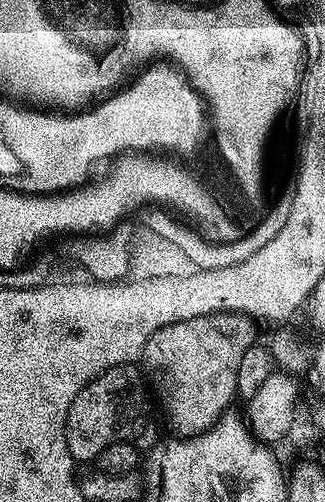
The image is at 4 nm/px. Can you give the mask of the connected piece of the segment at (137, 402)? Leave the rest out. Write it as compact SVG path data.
M138 364L118 365L97 375L97 379L81 387L81 391L77 391L77 399L69 403L69 415L65 419L65 439L72 459L77 463L94 462L101 451L109 447L109 443L118 441L130 441L141 451L150 449L160 436L155 413L157 417L148 382Z

